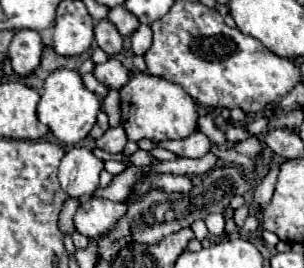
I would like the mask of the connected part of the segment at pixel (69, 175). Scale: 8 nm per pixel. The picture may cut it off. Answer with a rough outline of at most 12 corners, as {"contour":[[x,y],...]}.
{"contour":[[88,148],[64,154],[58,178],[72,198],[98,188],[104,162]]}

